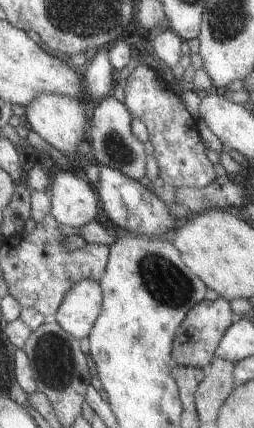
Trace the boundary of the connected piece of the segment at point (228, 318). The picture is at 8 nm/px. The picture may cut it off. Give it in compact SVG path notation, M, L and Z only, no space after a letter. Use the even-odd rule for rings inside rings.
M218 297L216 300L205 300L198 302L190 308L190 311L180 322L178 329L174 332L174 341L172 342L173 366L192 366L192 368L204 368L210 365L214 358L214 348L222 338L224 330L232 324L235 316L231 312L228 301Z

